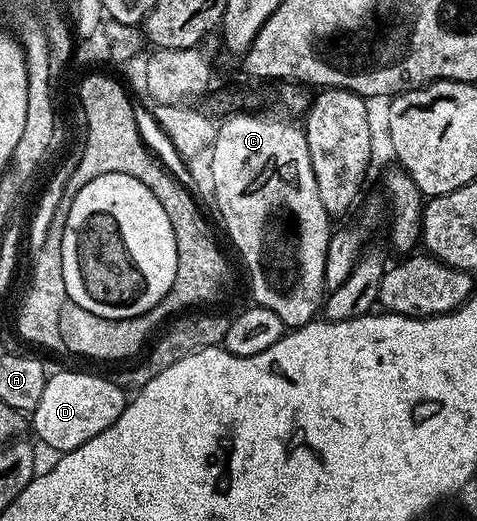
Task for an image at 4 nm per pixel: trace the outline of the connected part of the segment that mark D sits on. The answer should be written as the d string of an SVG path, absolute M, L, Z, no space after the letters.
M52 372L47 378L47 386L41 395L41 403L33 410L33 429L35 433L51 449L59 449L60 454L73 451L81 447L81 443L89 443L93 435L101 435L105 427L109 427L123 414L129 397L124 390L115 386L110 376L98 377L95 373L55 373Z

